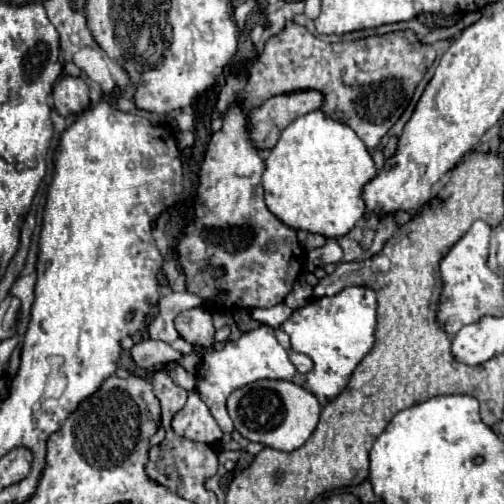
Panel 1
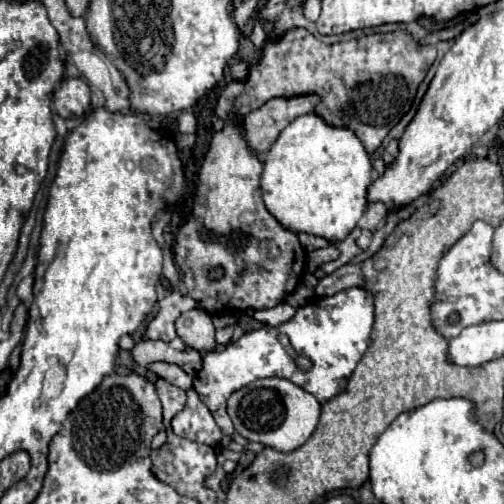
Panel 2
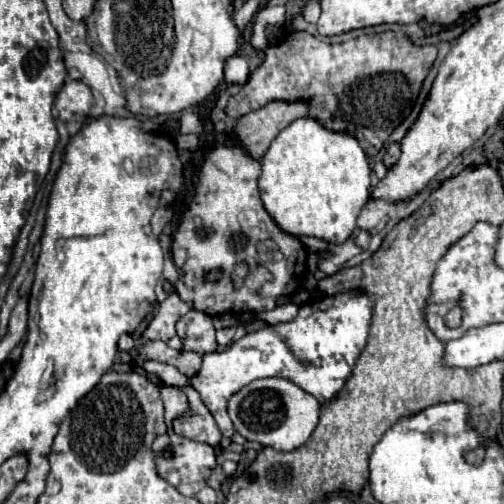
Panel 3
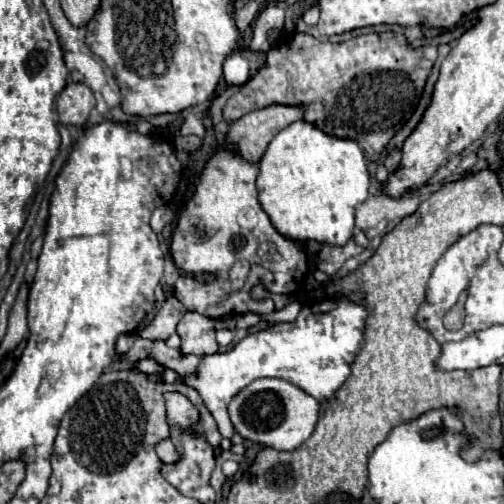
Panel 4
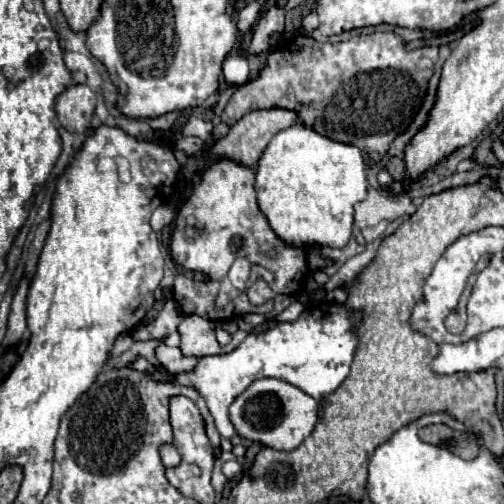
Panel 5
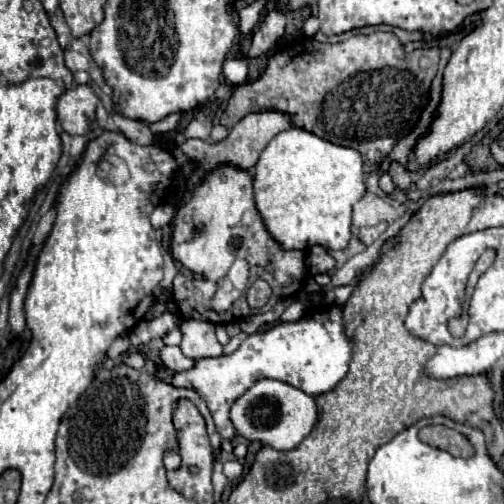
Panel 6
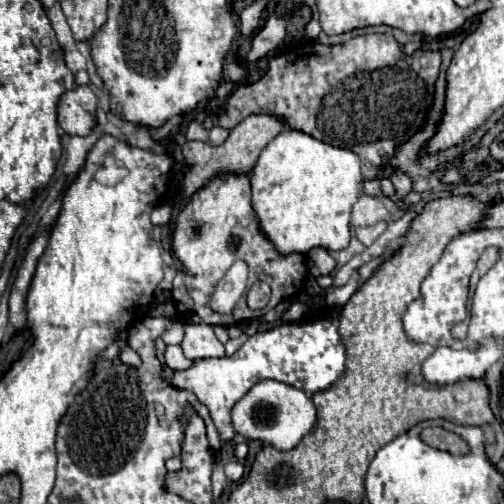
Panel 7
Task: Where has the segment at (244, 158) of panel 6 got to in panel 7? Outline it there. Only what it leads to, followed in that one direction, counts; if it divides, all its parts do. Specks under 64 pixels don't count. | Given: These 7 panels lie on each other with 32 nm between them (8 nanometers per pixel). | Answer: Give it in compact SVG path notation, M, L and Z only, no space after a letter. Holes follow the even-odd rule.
M252 114L252 116L246 116L238 126L234 126L230 136L226 138L226 142L220 144L220 146L212 146L208 142L196 142L196 140L186 142L182 146L182 152L184 152L186 164L190 166L190 170L184 178L184 194L192 196L198 188L202 188L208 180L212 180L212 176L220 174L222 170L236 172L236 174L248 174L252 170L252 166L256 164L256 160L258 160L260 152L264 150L264 146L272 138L276 138L282 130L286 130L286 122L280 116Z

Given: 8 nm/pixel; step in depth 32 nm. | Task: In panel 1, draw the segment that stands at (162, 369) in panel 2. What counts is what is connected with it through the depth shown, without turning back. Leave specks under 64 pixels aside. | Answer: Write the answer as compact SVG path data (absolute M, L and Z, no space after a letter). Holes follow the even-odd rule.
M180 364L178 366L174 366L172 370L170 370L170 374L172 374L172 380L178 384L178 386L182 386L184 390L196 390L196 376L194 374L190 374L190 372L186 372Z

